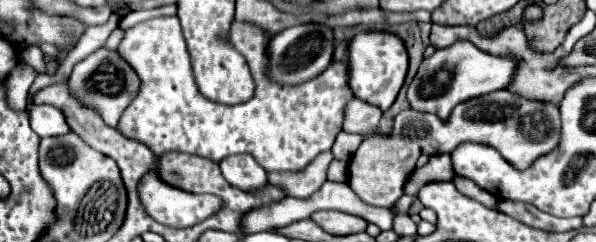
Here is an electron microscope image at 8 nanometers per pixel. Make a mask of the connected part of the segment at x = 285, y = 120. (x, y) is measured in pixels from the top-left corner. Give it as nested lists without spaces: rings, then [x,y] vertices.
[[[156,17],[156,19],[144,21],[144,23],[128,29],[118,51],[138,73],[142,87],[140,87],[140,93],[136,95],[136,99],[124,111],[124,115],[118,123],[118,129],[126,137],[138,139],[144,145],[148,145],[156,155],[162,155],[168,151],[186,151],[192,155],[208,157],[212,161],[220,161],[228,155],[248,153],[266,171],[300,171],[300,169],[304,169],[318,153],[330,149],[334,145],[336,135],[342,131],[344,105],[348,105],[348,101],[354,99],[354,91],[348,85],[348,61],[332,63],[324,73],[320,73],[320,77],[314,77],[312,81],[306,81],[300,85],[282,85],[282,83],[270,81],[266,75],[266,71],[268,71],[268,49],[266,49],[268,39],[258,25],[240,23],[234,19],[232,29],[228,33],[228,41],[246,59],[246,63],[254,75],[254,81],[256,81],[256,93],[250,99],[250,103],[244,103],[244,105],[212,103],[198,93],[178,17]]]

